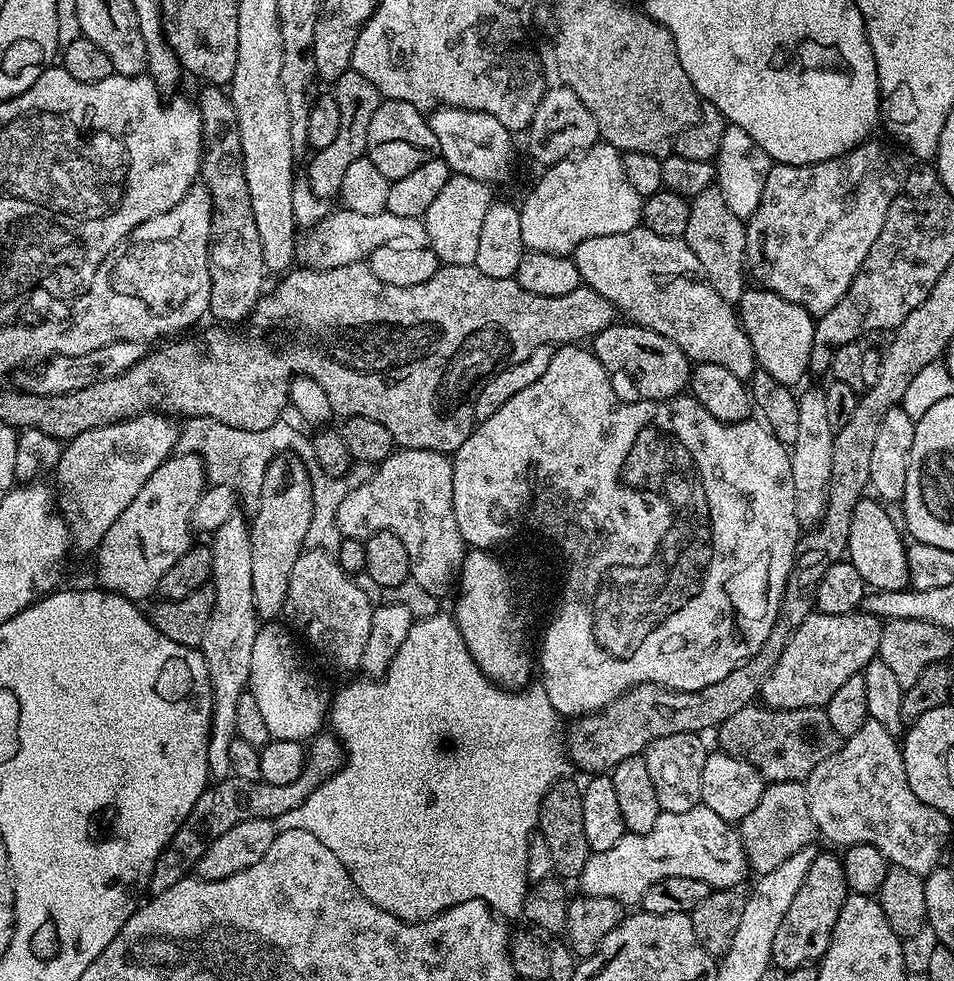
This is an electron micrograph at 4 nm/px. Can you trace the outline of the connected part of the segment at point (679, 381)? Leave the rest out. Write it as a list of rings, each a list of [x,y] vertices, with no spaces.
[[[617,322],[591,337],[590,351],[609,373],[625,372],[646,400],[671,400],[689,387],[693,365],[676,343],[641,324]]]

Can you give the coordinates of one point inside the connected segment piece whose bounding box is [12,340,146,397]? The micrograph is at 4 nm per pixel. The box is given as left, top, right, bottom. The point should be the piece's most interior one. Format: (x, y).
(62, 374)

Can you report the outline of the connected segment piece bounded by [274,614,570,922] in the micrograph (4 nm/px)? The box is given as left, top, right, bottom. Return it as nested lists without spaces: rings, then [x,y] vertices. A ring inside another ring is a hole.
[[[435,614],[424,619],[417,619],[410,626],[410,632],[448,632],[448,644],[405,644],[402,642],[398,646],[398,653],[394,654],[394,662],[390,662],[390,666],[384,672],[384,675],[379,678],[360,678],[357,684],[352,684],[349,688],[344,688],[336,697],[331,697],[330,700],[330,728],[336,731],[336,736],[339,743],[342,745],[344,755],[346,757],[344,764],[338,771],[333,774],[322,786],[318,786],[318,790],[314,790],[308,795],[304,801],[298,806],[294,806],[294,810],[286,810],[286,814],[279,816],[274,821],[277,829],[297,828],[298,830],[306,830],[310,834],[314,834],[314,838],[318,838],[318,842],[322,842],[322,846],[327,846],[334,854],[334,858],[338,858],[338,862],[342,862],[342,866],[346,866],[346,870],[350,874],[350,878],[354,878],[354,886],[358,886],[366,899],[374,902],[374,906],[378,906],[382,910],[386,910],[390,914],[394,914],[399,920],[431,920],[440,912],[444,912],[447,908],[453,908],[456,904],[461,904],[464,900],[483,900],[489,906],[497,906],[496,904],[516,904],[523,905],[524,900],[528,897],[530,891],[530,873],[528,870],[528,854],[530,851],[530,841],[532,833],[537,831],[538,821],[540,818],[540,807],[542,806],[542,798],[552,788],[553,784],[558,780],[565,779],[569,775],[570,761],[566,755],[566,736],[560,732],[560,723],[562,717],[559,712],[554,710],[554,706],[550,706],[550,698],[546,698],[543,687],[524,686],[519,690],[509,690],[499,684],[493,684],[488,679],[487,674],[478,666],[478,662],[470,654],[470,650],[466,646],[466,642],[460,633],[460,627],[457,626],[455,619],[451,615],[442,616],[443,614]]]

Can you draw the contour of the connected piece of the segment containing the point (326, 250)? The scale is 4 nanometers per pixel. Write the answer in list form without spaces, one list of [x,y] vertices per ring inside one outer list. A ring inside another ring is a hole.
[[[345,208],[329,213],[312,229],[312,234],[301,239],[298,246],[298,256],[301,263],[308,268],[332,269],[338,266],[361,263],[378,249],[379,246],[398,246],[398,250],[422,250],[428,247],[428,234],[421,218],[402,218],[399,214],[390,214],[387,210],[378,214],[355,213]]]

